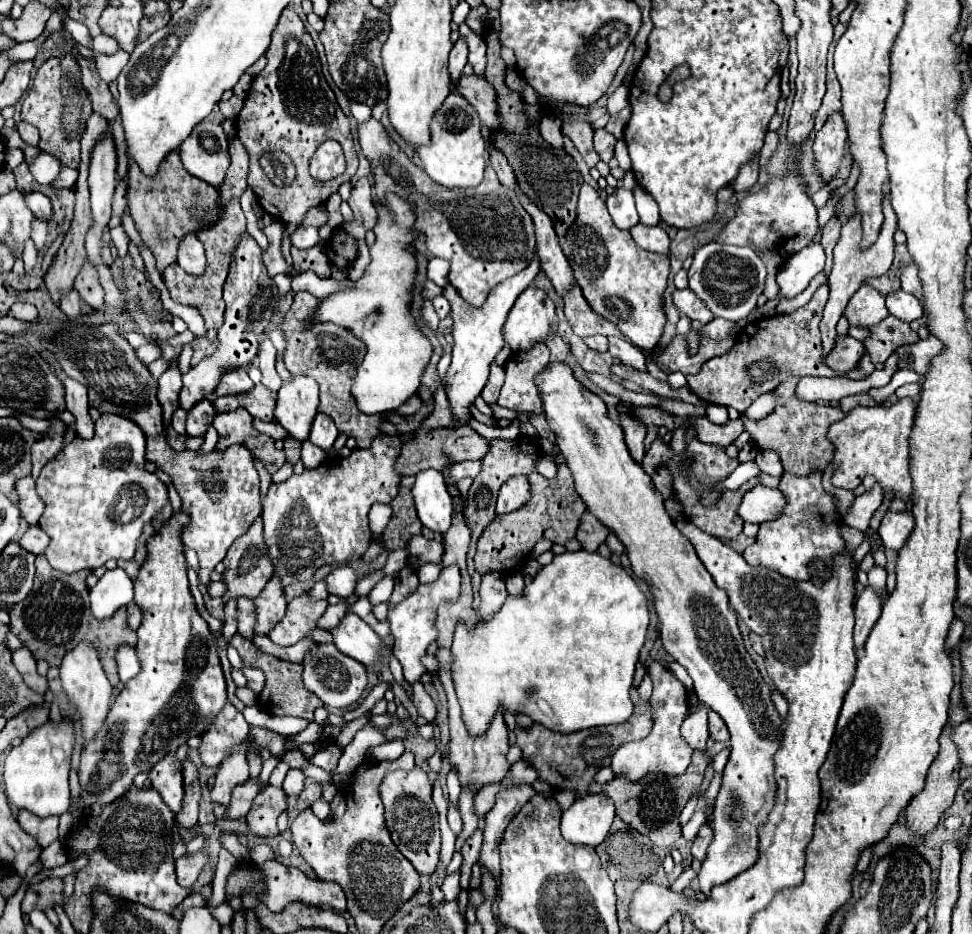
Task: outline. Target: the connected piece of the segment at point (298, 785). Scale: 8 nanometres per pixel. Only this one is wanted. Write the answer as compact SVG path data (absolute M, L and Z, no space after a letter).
M291 768L291 770L287 772L285 780L283 780L283 790L285 790L285 794L287 794L287 796L295 796L295 794L299 794L299 792L303 790L303 780L305 780L303 772Z

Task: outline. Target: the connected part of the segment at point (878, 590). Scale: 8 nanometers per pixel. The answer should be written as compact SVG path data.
M875 566L871 572L869 572L869 586L875 590L875 594L879 596L887 596L887 586L885 586L885 570Z

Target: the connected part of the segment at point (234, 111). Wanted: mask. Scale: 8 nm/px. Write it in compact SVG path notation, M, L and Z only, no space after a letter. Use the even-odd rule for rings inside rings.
M233 96L231 100L219 102L219 108L221 108L221 114L225 118L235 118L241 112L241 108L243 108L243 100L239 96Z

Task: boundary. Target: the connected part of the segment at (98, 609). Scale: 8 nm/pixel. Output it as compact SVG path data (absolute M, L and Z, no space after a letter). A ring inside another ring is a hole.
M115 568L115 570L107 570L95 588L91 588L91 612L95 618L109 618L117 612L117 608L127 606L129 602L133 602L133 580L127 576L125 570Z

